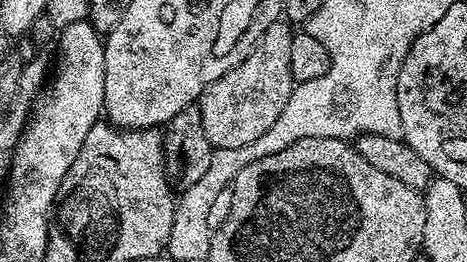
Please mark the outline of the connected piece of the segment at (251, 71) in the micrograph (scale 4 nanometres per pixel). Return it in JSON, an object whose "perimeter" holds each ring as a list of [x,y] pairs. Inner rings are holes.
{"perimeter":[[[282,19],[263,31],[257,48],[245,56],[243,63],[231,67],[227,75],[215,79],[201,92],[199,104],[203,115],[203,132],[214,149],[238,149],[255,143],[287,107],[295,84],[291,75],[291,39],[294,30]]]}

